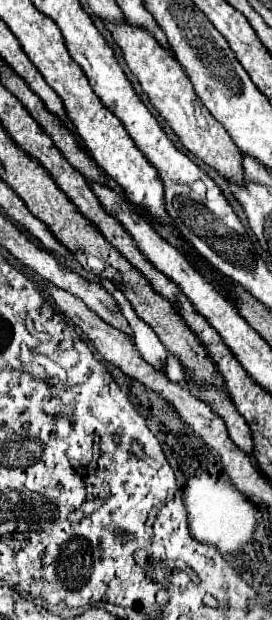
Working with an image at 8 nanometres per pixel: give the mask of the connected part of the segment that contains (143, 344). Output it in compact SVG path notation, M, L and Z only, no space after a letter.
M100 278L100 284L106 288L108 294L112 294L112 298L118 302L124 318L128 320L132 332L134 332L134 342L140 350L140 354L146 358L146 362L150 362L156 370L166 372L166 348L162 346L160 338L154 334L154 330L150 326L146 326L146 322L142 322L138 318L138 314L134 314L134 308L130 306L128 298L122 294L122 290L118 290L118 286L114 286L114 282Z

